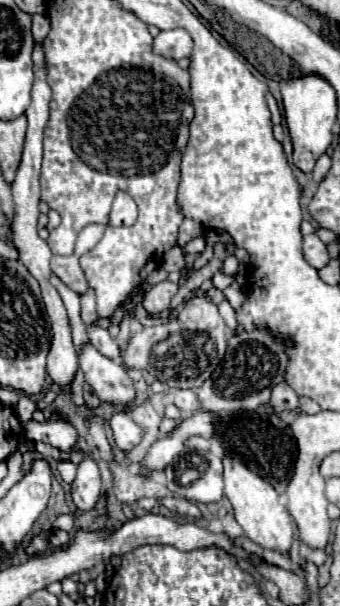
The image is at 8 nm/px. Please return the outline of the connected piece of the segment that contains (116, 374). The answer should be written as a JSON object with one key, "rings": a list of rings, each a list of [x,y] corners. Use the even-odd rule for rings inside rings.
{"rings":[[[84,343],[78,351],[78,365],[102,401],[126,407],[134,399],[132,379],[126,375],[124,367],[108,357],[104,357],[94,345]]]}

